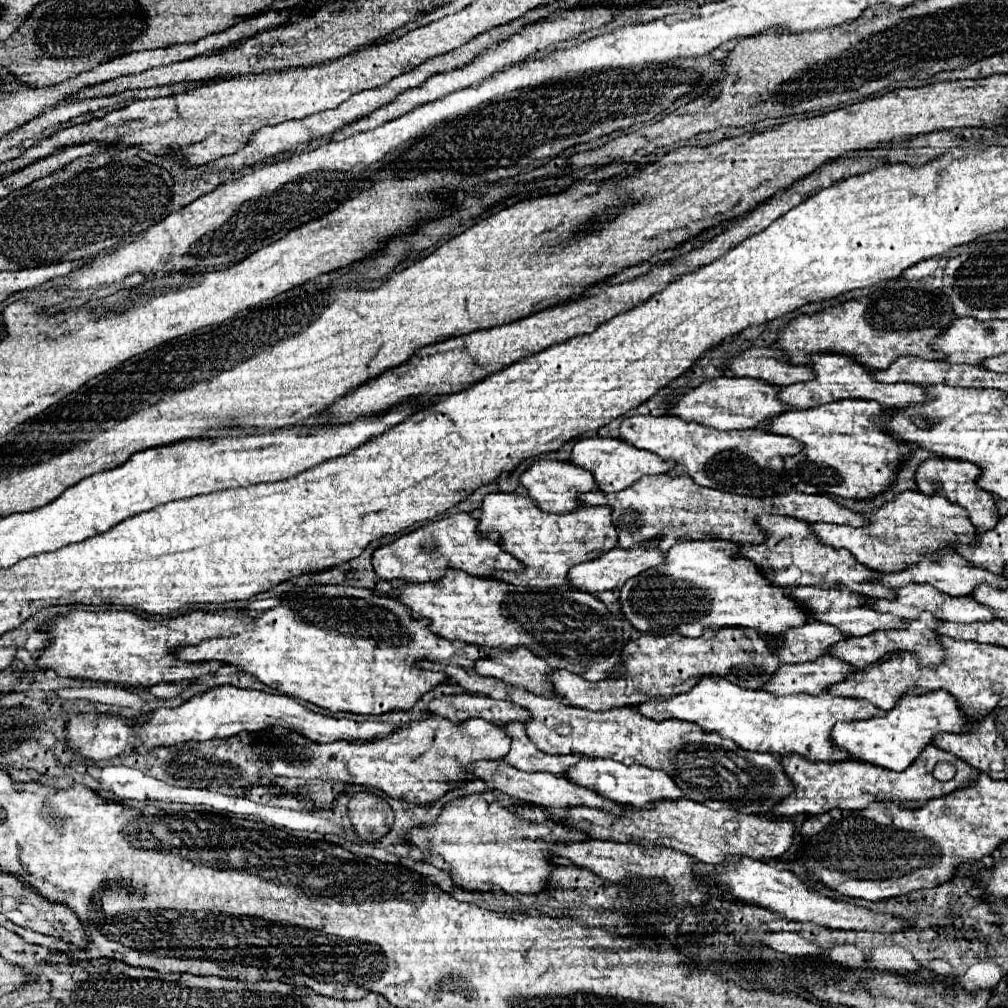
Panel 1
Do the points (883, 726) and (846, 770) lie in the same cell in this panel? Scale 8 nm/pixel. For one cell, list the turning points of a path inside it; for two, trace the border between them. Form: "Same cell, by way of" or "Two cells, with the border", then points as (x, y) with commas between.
Two cells, with the border (849, 758), (900, 772), (905, 771), (906, 767), (909, 767), (920, 756), (924, 747), (931, 744)

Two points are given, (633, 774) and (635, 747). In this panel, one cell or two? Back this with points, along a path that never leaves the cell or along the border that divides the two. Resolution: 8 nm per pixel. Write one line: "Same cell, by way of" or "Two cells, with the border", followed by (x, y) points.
Two cells, with the border (583, 756), (613, 759), (624, 765), (645, 765), (655, 770), (665, 771), (683, 791), (683, 796)

